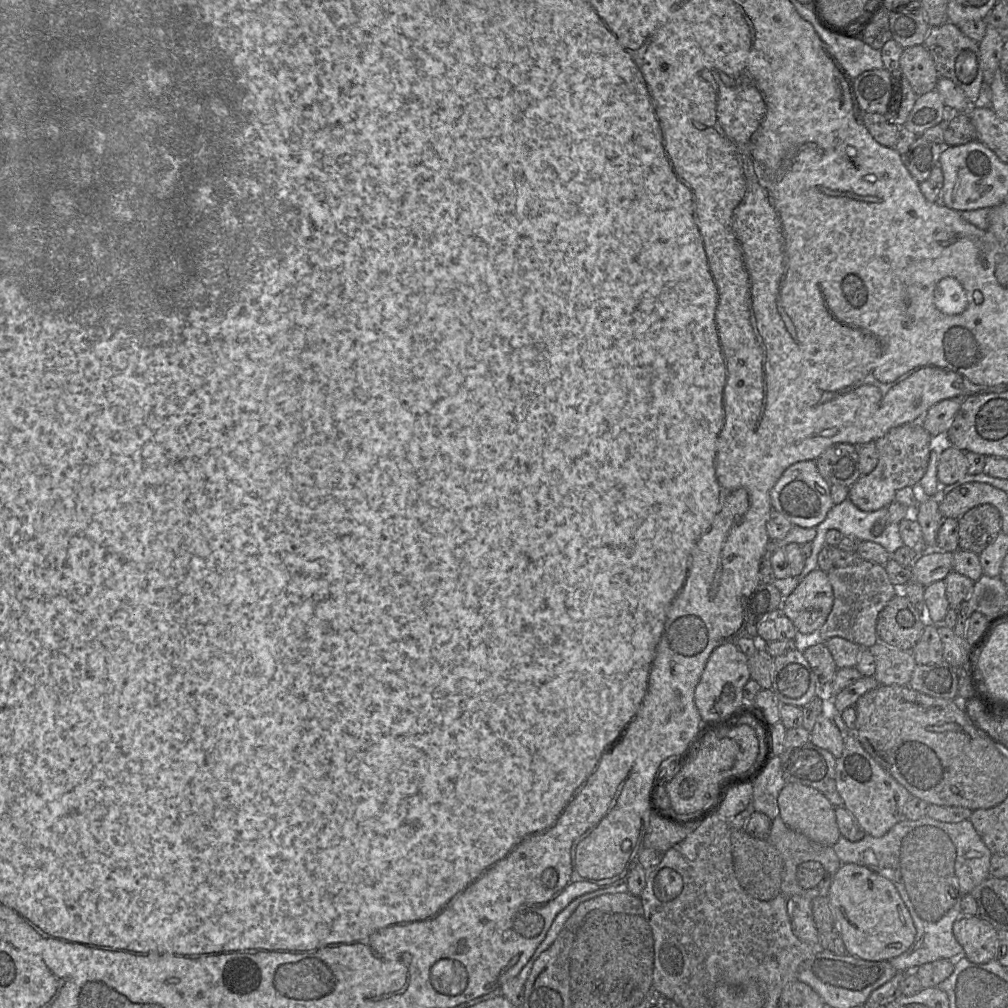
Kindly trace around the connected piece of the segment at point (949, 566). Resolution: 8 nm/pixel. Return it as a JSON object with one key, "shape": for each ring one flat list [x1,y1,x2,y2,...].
{"shape":[[928,549,920,553,911,566,911,580,922,586,944,580,953,571,953,552]]}

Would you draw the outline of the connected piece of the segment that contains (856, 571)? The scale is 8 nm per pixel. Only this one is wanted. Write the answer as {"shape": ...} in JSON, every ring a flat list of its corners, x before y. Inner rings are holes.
{"shape":[[862,560,846,567,833,567,827,572,834,603,825,623,819,629,821,639,842,637,863,649,869,649,877,641,877,619,884,606,900,590,889,579,885,565]]}

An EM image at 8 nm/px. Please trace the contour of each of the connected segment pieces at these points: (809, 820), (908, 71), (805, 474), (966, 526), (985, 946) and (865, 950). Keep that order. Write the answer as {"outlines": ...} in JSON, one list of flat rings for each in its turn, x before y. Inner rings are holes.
{"outlines":[[[786,783,778,795,780,817,791,829,803,834,810,840,833,846,841,836,835,807,818,790,800,783]],[[923,44,903,48,899,69,917,96,935,90,938,73,931,54]],[[804,460,789,466,771,490,771,503,774,511,780,512,793,525,803,528,816,528,834,506,830,491,831,485,821,476,816,461]],[[992,504,977,505,958,518,959,549,980,554,1002,532,1002,518]],[[960,915,953,924,953,934,963,947,963,956,976,964,996,959,998,931,978,916]],[[854,863,842,864,834,875,828,898,849,955,867,961,889,961,913,944,913,919,895,885,884,876]]]}

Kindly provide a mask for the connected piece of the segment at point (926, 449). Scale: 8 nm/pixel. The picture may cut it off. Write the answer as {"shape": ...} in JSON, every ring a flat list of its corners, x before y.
{"shape":[[912,422,891,428,884,436,875,440,878,452,876,467,861,477,848,489,848,498,862,511,887,508,895,501,896,492,912,487,924,476,930,458,931,435,920,422]]}

